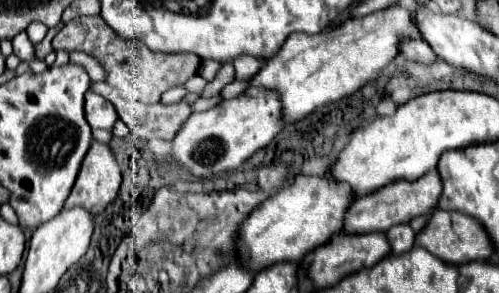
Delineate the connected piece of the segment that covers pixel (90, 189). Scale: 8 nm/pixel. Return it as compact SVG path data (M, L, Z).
M94 143L84 157L80 175L64 203L64 209L82 207L92 215L98 215L116 199L120 181L120 167L110 147L104 143Z

